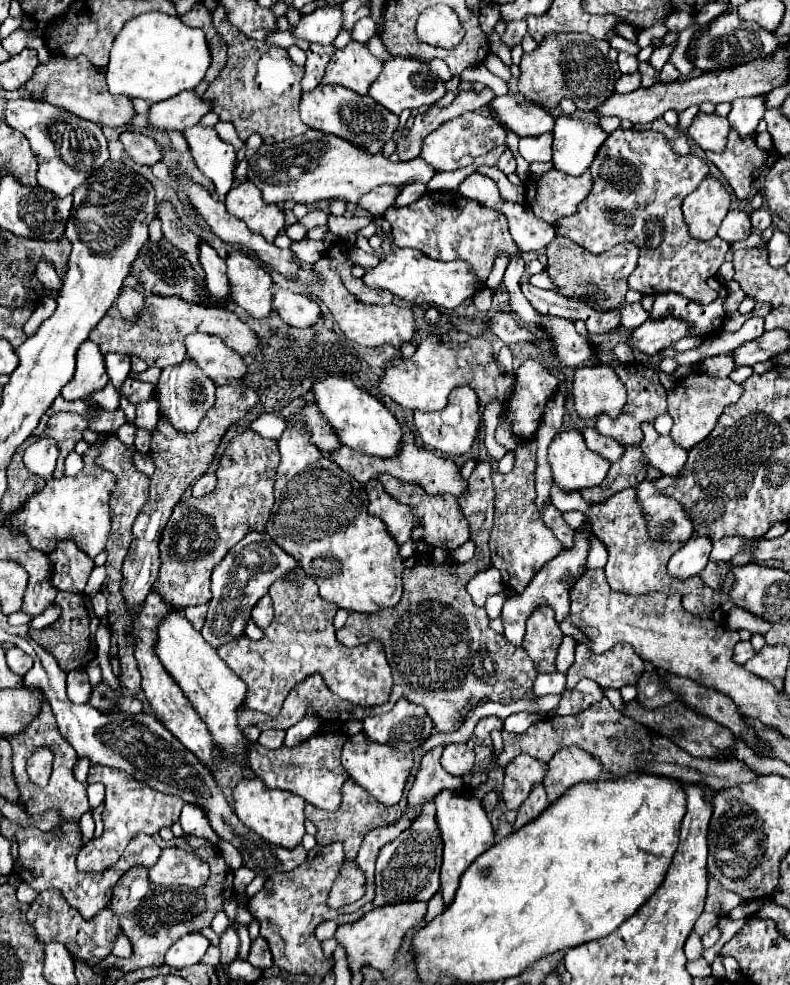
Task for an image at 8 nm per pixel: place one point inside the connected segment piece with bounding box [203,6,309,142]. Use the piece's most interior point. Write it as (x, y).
(259, 89)

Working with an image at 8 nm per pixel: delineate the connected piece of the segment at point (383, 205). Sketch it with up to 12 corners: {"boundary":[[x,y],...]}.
{"boundary":[[401,186],[371,190],[359,206],[373,216],[383,216],[401,192]]}

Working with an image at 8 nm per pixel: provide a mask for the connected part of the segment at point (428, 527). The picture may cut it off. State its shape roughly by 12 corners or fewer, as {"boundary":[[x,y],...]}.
{"boundary":[[391,474],[383,488],[411,506],[413,540],[447,552],[469,540],[455,496],[431,498]]}

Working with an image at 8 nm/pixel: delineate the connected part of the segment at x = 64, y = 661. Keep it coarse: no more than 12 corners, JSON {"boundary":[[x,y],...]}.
{"boundary":[[59,592],[61,620],[29,636],[63,672],[97,656],[99,626],[85,594]]}

